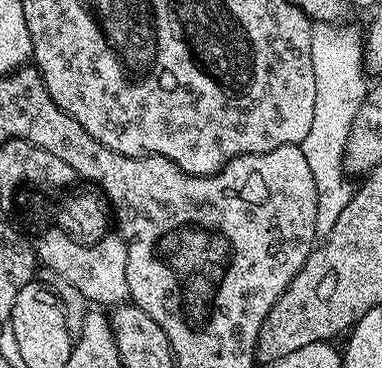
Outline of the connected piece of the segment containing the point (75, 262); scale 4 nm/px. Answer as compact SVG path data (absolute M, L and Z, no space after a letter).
M110 234L105 244L97 244L97 248L73 248L65 236L45 236L45 244L40 244L35 251L41 268L55 270L67 282L75 282L90 305L116 306L129 300L127 244L120 234Z

